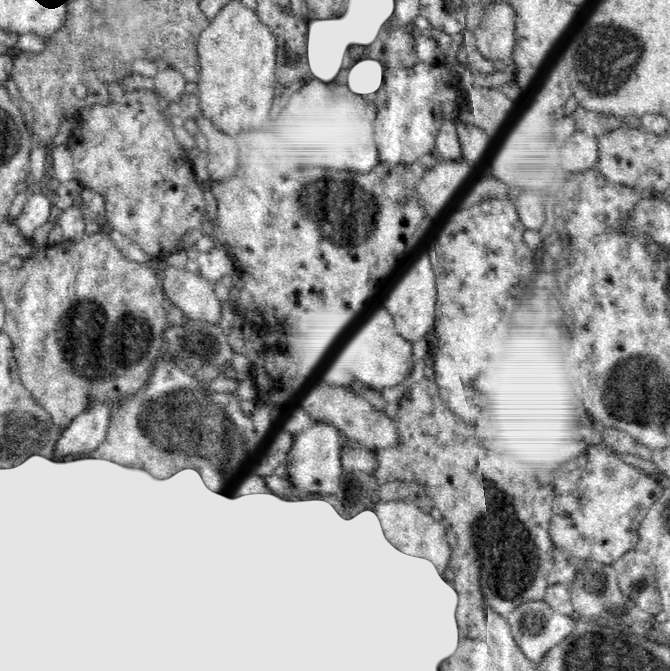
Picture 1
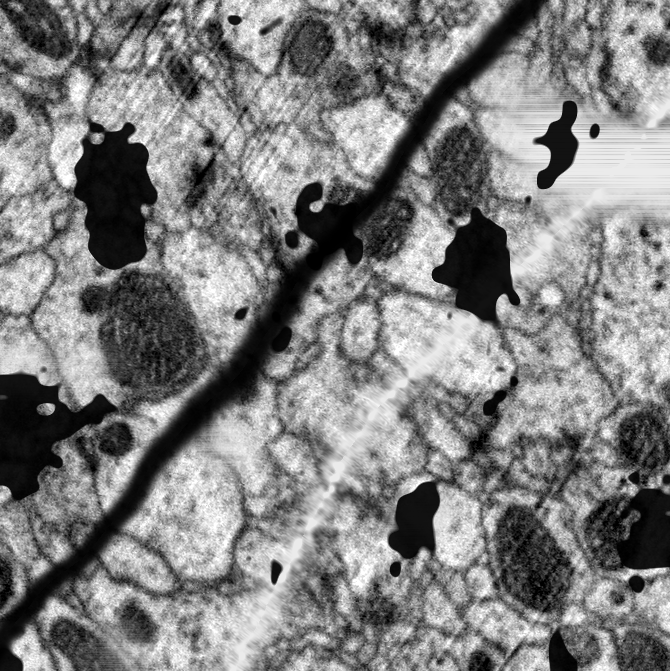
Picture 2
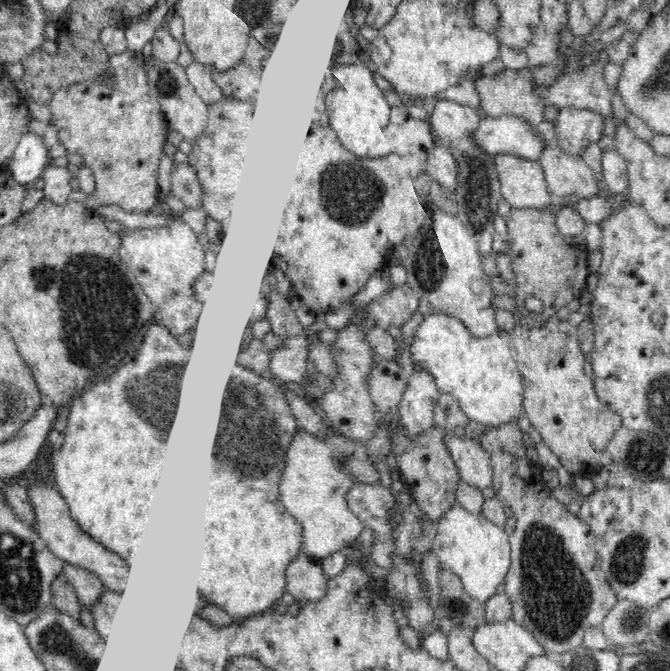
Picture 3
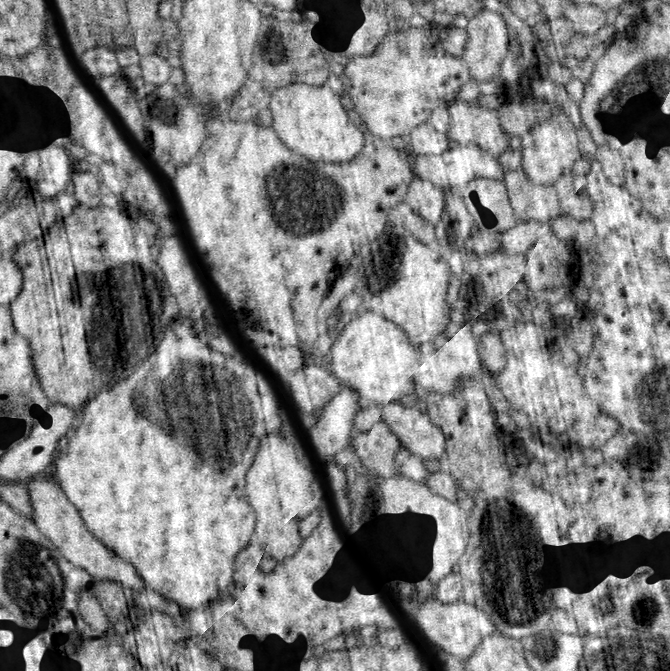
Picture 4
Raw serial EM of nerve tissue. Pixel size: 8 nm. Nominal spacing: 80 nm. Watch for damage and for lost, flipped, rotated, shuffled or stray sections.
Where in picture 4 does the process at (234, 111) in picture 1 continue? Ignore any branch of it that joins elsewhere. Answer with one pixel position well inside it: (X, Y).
(220, 26)

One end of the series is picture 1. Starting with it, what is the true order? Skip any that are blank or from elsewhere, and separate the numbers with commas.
1, 4, 3, 2

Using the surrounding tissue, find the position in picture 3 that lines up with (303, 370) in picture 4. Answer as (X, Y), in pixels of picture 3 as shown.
(372, 363)

